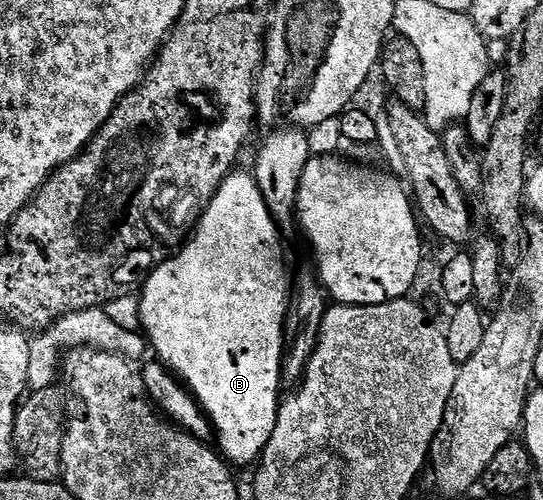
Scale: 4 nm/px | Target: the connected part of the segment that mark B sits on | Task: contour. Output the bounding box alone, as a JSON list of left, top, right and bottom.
[138,172,292,466]

